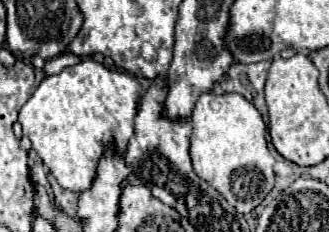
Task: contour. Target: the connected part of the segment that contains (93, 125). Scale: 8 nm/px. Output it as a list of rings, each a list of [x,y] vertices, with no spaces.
[[[83,59],[75,67],[65,67],[57,75],[47,75],[19,111],[19,123],[59,185],[81,193],[91,187],[97,163],[109,141],[117,139],[121,151],[129,143],[139,101],[141,85],[135,75],[111,71],[93,59]]]

